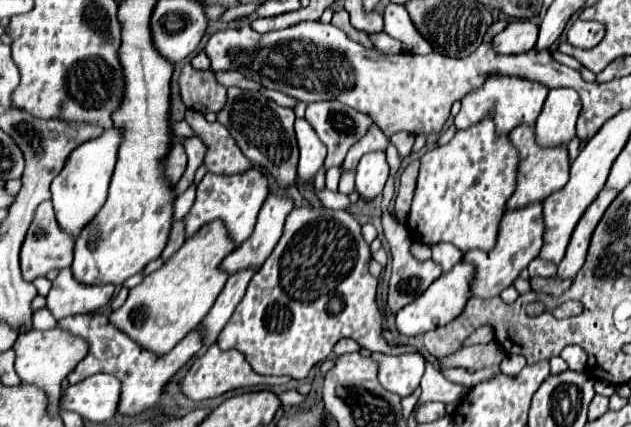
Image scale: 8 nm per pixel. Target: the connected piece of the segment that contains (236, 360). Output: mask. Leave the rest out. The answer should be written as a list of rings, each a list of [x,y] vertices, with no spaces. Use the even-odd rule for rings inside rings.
[[[216,343],[208,347],[208,351],[200,357],[194,359],[192,367],[188,369],[186,377],[180,383],[182,393],[190,399],[190,401],[204,401],[204,399],[212,399],[218,395],[224,395],[226,391],[232,389],[240,389],[240,387],[252,387],[252,385],[286,385],[290,381],[290,377],[266,377],[266,375],[258,375],[252,371],[252,367],[244,361],[244,357],[240,357],[240,353],[236,353],[232,349],[232,353],[220,353],[220,349],[216,349]]]

